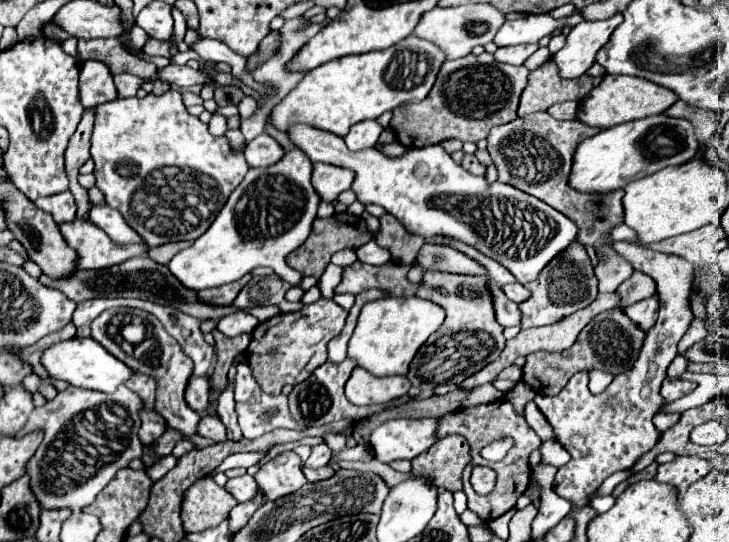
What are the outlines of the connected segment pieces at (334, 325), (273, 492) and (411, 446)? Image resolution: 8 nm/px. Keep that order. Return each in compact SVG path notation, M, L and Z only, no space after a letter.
M320 298L314 304L304 306L292 314L278 314L256 326L252 332L248 354L248 366L252 370L254 380L264 392L280 394L284 384L300 384L304 382L318 366L326 362L326 344L334 336L340 334L346 310L340 308L334 300Z
M296 452L278 454L274 460L262 464L254 478L268 500L296 492L306 482L302 474L302 460Z
M400 418L380 424L370 436L374 456L380 462L392 462L398 458L412 460L436 442L436 420L438 418Z

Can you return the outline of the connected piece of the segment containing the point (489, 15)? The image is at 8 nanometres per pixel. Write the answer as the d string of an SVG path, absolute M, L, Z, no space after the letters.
M466 4L466 6L456 6L456 8L432 8L430 12L422 14L420 24L414 28L412 36L428 40L432 44L436 44L446 60L454 60L454 58L462 58L466 54L472 52L474 46L478 44L488 44L498 28L504 24L504 14L496 8L492 8L490 4Z

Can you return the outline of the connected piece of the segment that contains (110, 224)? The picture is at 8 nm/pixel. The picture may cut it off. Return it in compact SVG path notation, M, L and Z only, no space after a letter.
M108 204L92 206L88 218L92 224L100 226L116 244L144 244L142 236L138 236L134 228L126 224L120 212L116 212L114 208L108 208Z

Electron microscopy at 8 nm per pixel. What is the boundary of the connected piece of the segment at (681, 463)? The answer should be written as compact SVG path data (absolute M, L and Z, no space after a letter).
M676 456L676 460L658 466L658 474L654 476L654 480L662 484L670 484L680 492L680 490L688 490L690 484L704 478L710 470L712 470L712 462L708 460L702 460L698 456L692 458Z

